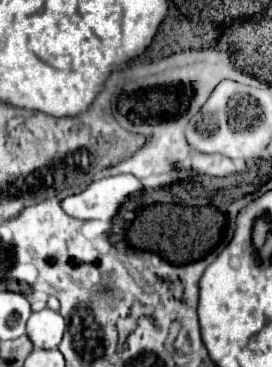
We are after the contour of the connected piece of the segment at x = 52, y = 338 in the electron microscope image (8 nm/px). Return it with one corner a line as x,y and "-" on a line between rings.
51,309
37,311
27,321
27,335
35,349
55,349
61,343
65,319

